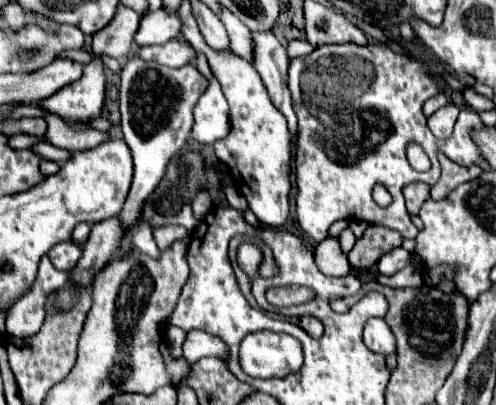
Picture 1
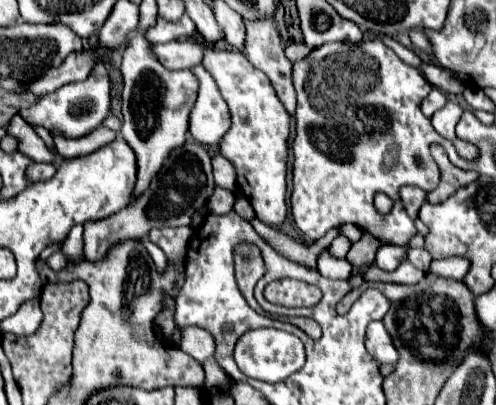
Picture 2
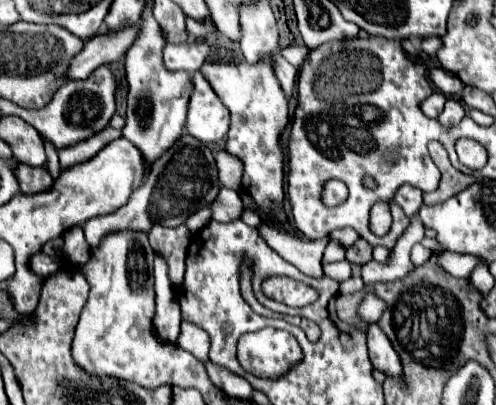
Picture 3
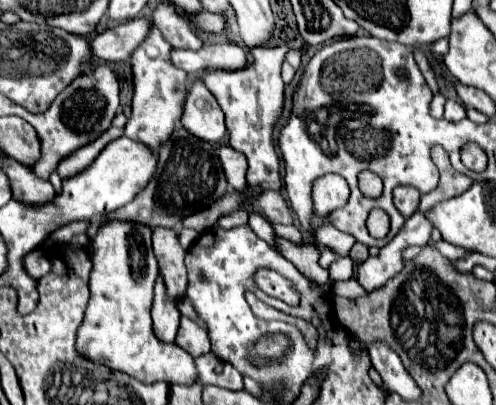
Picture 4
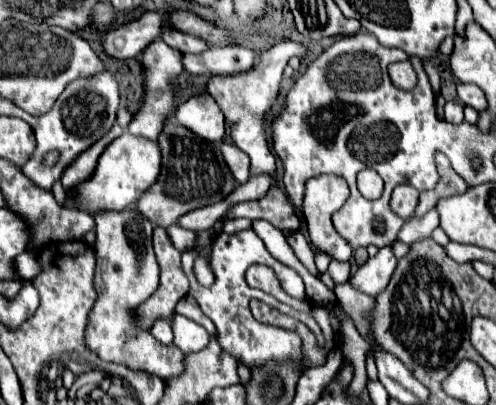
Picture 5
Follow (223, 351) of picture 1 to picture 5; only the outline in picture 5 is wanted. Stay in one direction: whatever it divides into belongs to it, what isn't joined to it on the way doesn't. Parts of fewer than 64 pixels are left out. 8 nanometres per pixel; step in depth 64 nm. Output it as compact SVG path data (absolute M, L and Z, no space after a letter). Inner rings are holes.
M180 314L174 316L174 344L184 354L204 350L208 346L208 340L210 340L210 334L202 326L188 320L186 316L180 316Z

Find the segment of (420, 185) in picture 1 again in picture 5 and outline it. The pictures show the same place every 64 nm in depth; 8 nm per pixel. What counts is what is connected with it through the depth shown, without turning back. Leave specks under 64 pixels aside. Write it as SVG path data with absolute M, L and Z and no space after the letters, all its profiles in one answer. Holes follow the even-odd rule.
M396 186L394 188L390 206L400 218L408 220L414 214L416 204L418 204L418 190L416 188L412 188L412 186Z

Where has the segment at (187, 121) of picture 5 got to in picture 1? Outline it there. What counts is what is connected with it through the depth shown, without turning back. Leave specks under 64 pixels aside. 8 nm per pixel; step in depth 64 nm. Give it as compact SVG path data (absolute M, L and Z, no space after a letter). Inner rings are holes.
M197 52L196 68L210 80L208 90L200 96L194 108L192 138L200 144L214 144L230 132L230 114L226 98L220 90L218 80L212 76L204 54Z

